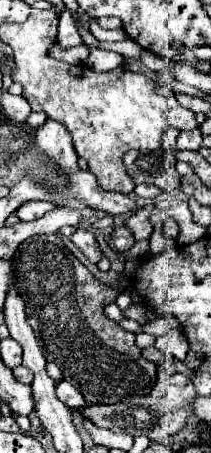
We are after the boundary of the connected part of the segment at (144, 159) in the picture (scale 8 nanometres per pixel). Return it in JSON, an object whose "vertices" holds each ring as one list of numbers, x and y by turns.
{"vertices":[[165,148,155,152,129,150,123,156,123,164,135,184,153,184,161,192,179,188,181,176,175,170,175,154]]}

